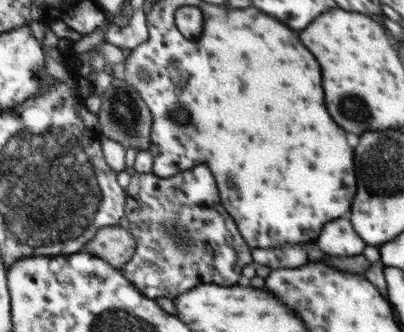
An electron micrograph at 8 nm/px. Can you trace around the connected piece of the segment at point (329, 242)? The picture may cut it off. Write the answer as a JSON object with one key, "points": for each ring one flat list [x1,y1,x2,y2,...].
{"points":[[340,218,328,222,322,228,316,240,316,248,330,256,356,256,363,254,366,244,352,228,351,221]]}

